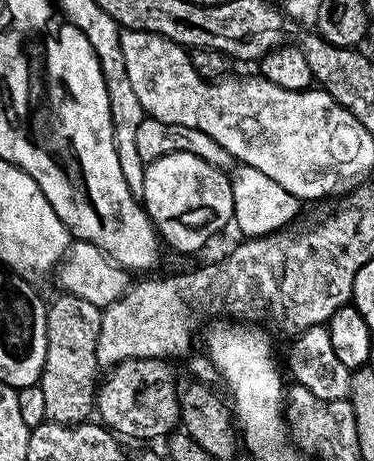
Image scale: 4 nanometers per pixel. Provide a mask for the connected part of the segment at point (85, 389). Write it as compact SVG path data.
M62 293L59 296L47 306L45 332L48 349L45 350L44 369L38 384L44 396L45 420L74 426L87 422L96 407L96 373L99 370L96 341L103 310L75 295Z

